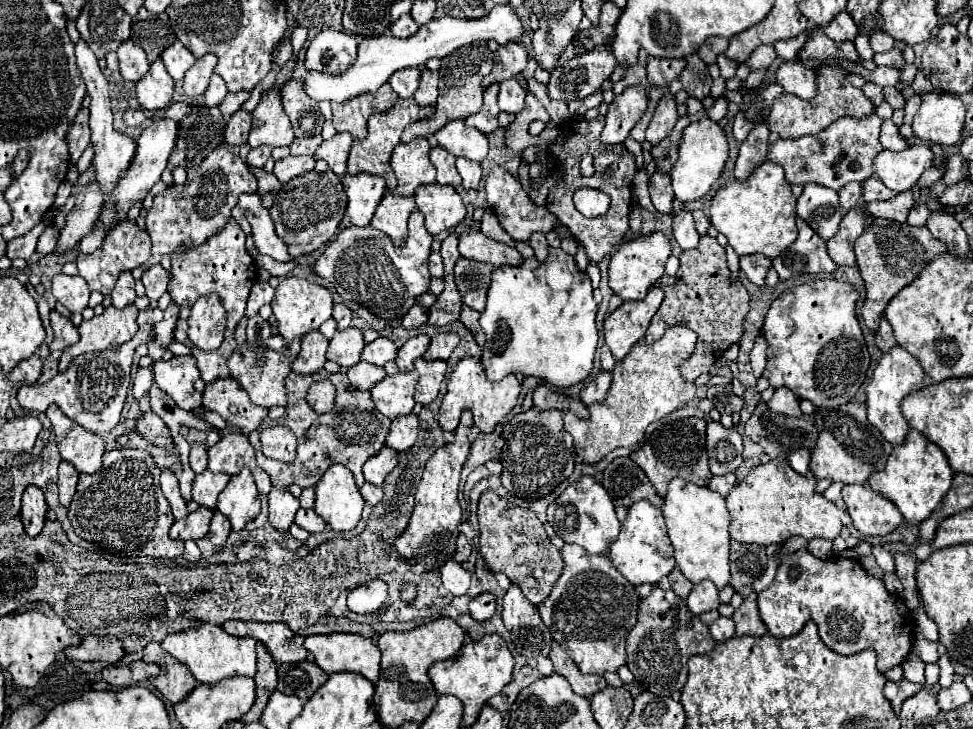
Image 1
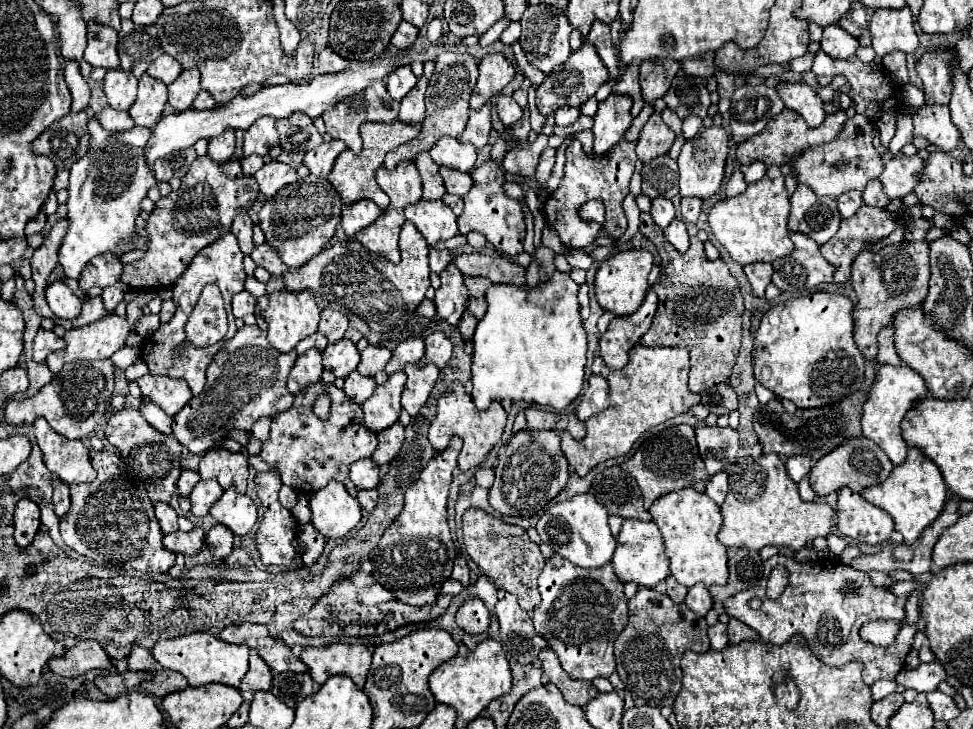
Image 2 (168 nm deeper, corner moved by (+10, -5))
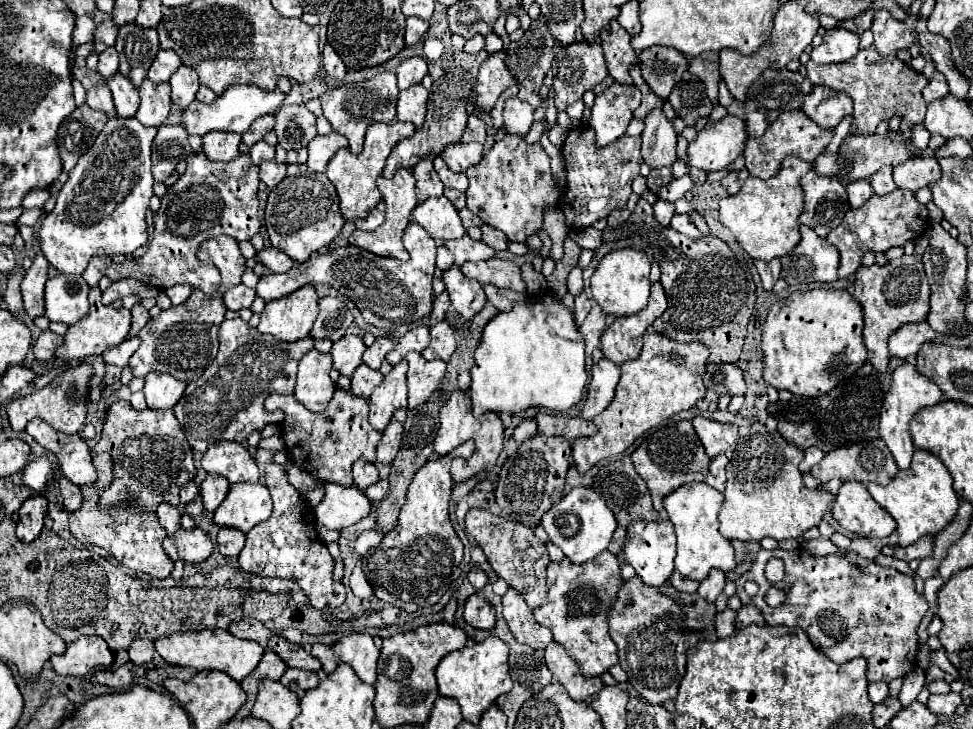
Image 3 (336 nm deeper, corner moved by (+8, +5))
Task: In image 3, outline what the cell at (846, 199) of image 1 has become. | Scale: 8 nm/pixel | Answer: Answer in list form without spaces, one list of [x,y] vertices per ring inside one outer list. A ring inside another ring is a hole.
[[[854,180],[854,182],[846,184],[846,190],[848,190],[848,200],[850,200],[852,208],[864,206],[870,200],[870,196],[874,194],[870,180]]]

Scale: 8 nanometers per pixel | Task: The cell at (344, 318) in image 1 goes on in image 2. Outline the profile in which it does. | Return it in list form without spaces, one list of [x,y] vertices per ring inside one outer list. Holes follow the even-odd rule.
[[[330,308],[322,310],[322,318],[320,318],[320,328],[318,328],[318,332],[324,334],[330,344],[342,340],[346,328],[348,328],[348,318],[346,318],[342,312],[330,310]]]

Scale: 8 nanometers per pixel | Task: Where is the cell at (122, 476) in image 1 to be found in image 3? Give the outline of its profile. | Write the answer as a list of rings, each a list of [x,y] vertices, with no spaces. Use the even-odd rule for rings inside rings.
[[[94,456],[94,468],[96,468],[96,472],[100,472],[100,478],[96,480],[96,484],[80,487],[83,497],[82,508],[78,512],[70,514],[70,532],[74,534],[74,538],[108,550],[122,566],[126,566],[134,572],[146,572],[156,578],[170,576],[174,564],[170,564],[170,560],[166,560],[166,552],[162,548],[162,542],[167,537],[167,532],[160,526],[156,513],[130,512],[130,506],[126,506],[126,510],[114,508],[114,512],[98,512],[98,498],[100,498],[102,490],[106,490],[112,484],[110,456]],[[118,519],[123,520],[117,521]],[[110,520],[114,521],[110,523]],[[132,536],[136,536],[136,540],[132,540]]]

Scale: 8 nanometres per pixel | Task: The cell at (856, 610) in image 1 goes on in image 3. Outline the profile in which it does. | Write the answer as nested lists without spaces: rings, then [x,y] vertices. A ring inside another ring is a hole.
[[[776,548],[772,552],[760,550],[752,568],[736,580],[736,586],[742,604],[756,604],[770,626],[800,626],[810,636],[812,644],[830,660],[848,662],[856,656],[866,658],[869,683],[892,682],[894,678],[906,676],[916,666],[916,628],[928,610],[928,602],[914,590],[914,580],[896,568],[878,566],[860,556],[814,556],[800,550]],[[772,556],[780,556],[786,566],[784,580],[779,583],[768,582],[762,573],[763,564]],[[852,564],[860,564],[864,570]],[[749,579],[759,586],[756,596],[744,592],[744,582]],[[788,584],[790,590],[784,604],[776,608],[768,606],[764,600],[767,590],[772,586],[784,590]]]

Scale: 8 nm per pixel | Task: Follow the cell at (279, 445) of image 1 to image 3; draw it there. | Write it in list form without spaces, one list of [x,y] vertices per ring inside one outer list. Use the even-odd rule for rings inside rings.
[[[268,464],[264,472],[264,484],[268,486],[272,500],[274,500],[274,512],[272,516],[254,526],[246,534],[246,546],[242,548],[238,556],[240,570],[264,578],[290,578],[296,580],[306,594],[310,606],[318,610],[332,610],[338,608],[344,598],[346,590],[342,582],[336,582],[332,578],[334,560],[326,548],[324,542],[320,542],[316,532],[316,518],[310,510],[308,502],[300,496],[300,492],[288,482],[286,468],[280,464]]]

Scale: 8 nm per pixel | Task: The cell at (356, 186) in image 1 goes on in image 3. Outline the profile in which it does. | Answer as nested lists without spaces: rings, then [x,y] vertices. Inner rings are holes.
[[[378,202],[378,206],[370,212],[370,216],[366,220],[362,220],[362,224],[356,224],[356,228],[376,230],[382,222],[384,222],[384,202]]]

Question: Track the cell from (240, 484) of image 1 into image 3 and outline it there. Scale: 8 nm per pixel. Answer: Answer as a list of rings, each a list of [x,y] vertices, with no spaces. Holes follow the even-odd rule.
[[[232,484],[226,500],[214,512],[218,528],[236,528],[250,532],[272,514],[272,498],[264,484]]]

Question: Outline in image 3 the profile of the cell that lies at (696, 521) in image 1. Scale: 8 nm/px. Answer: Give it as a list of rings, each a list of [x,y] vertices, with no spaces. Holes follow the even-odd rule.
[[[690,482],[678,488],[674,494],[666,496],[664,508],[670,516],[670,522],[676,528],[678,536],[678,554],[676,554],[676,570],[690,578],[702,582],[712,568],[720,568],[724,572],[734,568],[734,548],[730,540],[726,540],[718,532],[718,510],[722,504],[722,494],[710,488],[704,482]]]

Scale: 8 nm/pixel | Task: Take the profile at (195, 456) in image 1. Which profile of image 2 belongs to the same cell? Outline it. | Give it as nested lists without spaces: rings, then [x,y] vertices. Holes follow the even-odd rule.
[[[184,468],[180,478],[178,478],[178,494],[182,496],[188,496],[192,492],[192,488],[196,486],[196,482],[200,480],[200,474],[192,468]]]

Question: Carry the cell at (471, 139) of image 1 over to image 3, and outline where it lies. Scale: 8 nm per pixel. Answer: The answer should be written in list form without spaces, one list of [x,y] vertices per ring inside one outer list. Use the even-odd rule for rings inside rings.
[[[452,144],[442,152],[442,160],[448,164],[452,172],[466,172],[470,166],[482,160],[482,144]]]

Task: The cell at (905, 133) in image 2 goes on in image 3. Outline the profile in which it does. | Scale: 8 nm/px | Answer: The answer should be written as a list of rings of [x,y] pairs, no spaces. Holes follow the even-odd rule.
[[[920,124],[918,128],[914,128],[912,132],[912,144],[918,148],[918,150],[924,150],[928,148],[928,140],[930,140],[930,132],[926,132],[926,128]]]

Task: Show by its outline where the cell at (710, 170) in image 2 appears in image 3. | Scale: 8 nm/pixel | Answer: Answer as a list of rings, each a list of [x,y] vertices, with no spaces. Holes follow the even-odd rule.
[[[728,114],[716,124],[702,128],[696,140],[688,144],[688,164],[690,168],[702,168],[706,172],[724,170],[744,154],[746,140],[746,122]]]

